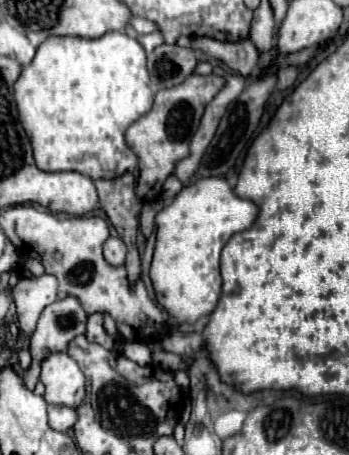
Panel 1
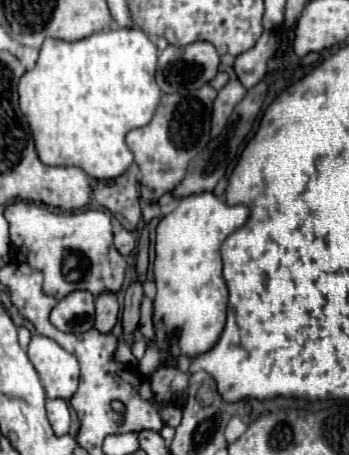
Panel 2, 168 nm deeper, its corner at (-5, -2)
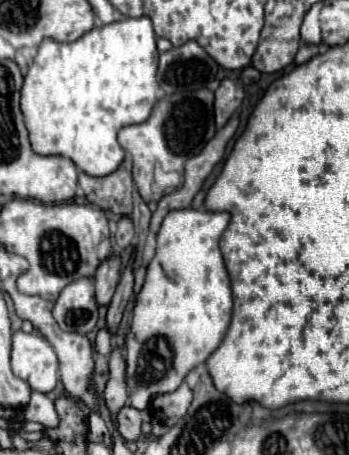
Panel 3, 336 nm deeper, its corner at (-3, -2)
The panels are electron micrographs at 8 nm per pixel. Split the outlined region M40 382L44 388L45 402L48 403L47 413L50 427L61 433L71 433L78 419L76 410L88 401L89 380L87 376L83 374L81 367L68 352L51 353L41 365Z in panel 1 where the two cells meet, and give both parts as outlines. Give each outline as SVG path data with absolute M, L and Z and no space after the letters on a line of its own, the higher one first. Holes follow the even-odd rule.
M68 352L51 353L43 360L40 382L48 404L77 410L88 401L89 380Z
M47 404L48 422L50 427L61 433L71 433L74 423L77 423L76 409L63 405Z

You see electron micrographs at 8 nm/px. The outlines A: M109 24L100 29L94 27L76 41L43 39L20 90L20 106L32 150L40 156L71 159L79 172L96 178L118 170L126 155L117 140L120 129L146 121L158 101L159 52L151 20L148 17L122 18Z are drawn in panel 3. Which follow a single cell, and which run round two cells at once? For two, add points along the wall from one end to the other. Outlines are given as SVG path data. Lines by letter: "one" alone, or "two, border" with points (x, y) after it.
A: one

